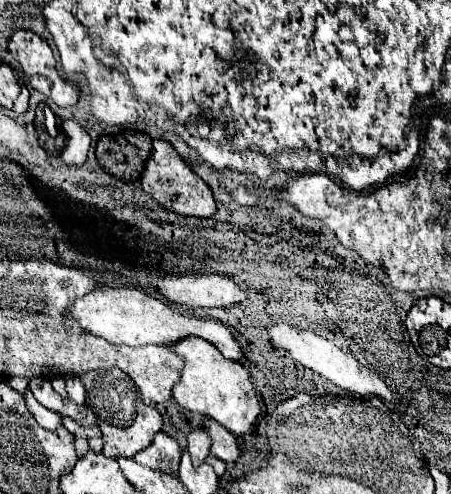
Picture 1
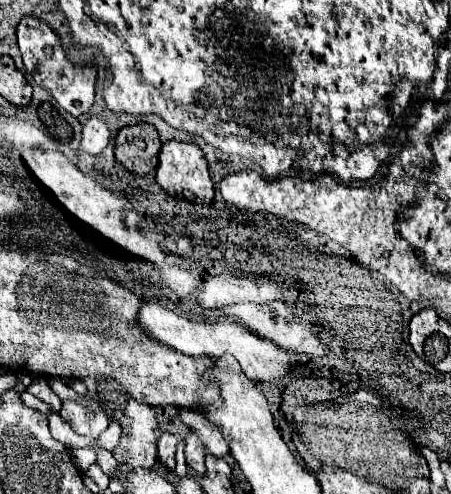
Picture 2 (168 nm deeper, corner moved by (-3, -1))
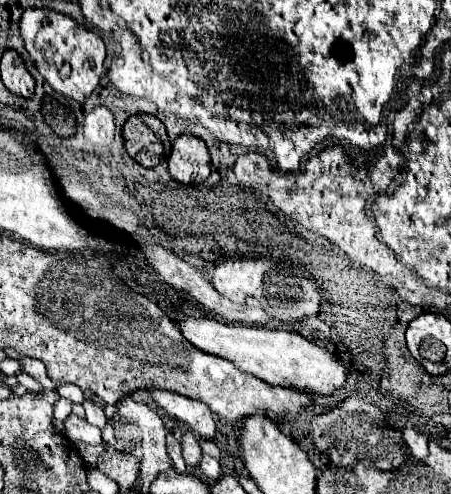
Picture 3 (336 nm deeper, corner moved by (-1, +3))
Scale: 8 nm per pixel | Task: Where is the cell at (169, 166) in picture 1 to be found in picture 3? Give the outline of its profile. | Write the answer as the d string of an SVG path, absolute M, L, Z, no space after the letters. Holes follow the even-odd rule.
M181 135L175 139L167 163L171 177L179 183L201 183L211 173L209 149L205 141L195 135Z

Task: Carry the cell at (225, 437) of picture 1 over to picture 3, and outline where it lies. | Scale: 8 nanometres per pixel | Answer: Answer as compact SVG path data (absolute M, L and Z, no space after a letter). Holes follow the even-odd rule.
M153 389L151 397L159 403L159 407L163 407L169 415L185 421L195 435L203 437L203 439L213 439L215 437L215 421L213 421L213 413L211 409L201 403L201 401L193 401L189 397L183 397L175 391L167 391L167 389Z

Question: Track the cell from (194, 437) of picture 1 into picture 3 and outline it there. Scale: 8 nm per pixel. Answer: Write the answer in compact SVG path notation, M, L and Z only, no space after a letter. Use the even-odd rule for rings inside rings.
M187 431L181 439L181 455L189 467L199 465L199 461L201 461L203 453L201 453L201 447L197 443L197 437L191 431Z

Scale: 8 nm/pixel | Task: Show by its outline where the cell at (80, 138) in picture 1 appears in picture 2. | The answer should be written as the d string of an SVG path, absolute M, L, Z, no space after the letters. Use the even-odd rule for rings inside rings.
M91 117L85 125L83 125L83 131L81 131L81 149L89 155L99 155L105 145L109 143L109 129L107 125L97 119L97 117Z

